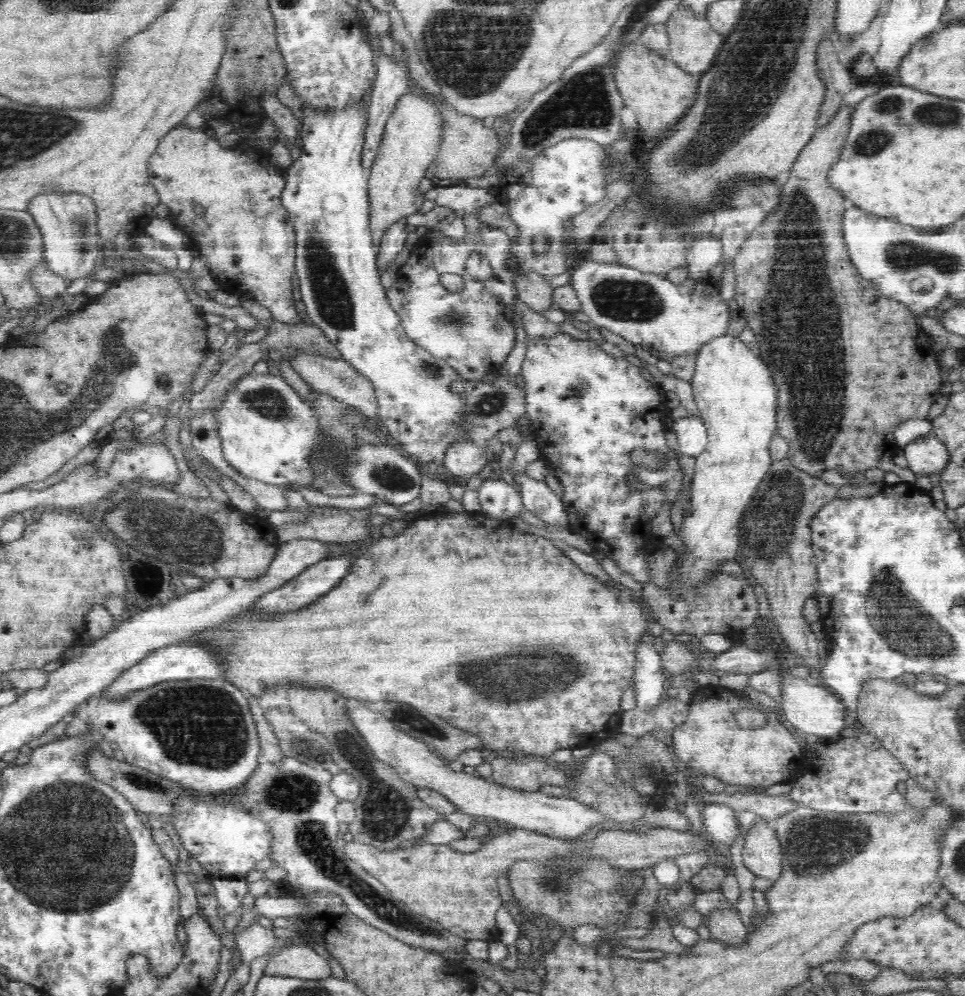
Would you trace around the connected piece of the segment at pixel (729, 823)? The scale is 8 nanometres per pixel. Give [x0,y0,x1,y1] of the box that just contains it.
[702,803,738,844]

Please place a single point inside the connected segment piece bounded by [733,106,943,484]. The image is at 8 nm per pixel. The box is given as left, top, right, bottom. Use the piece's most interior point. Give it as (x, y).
(850, 367)

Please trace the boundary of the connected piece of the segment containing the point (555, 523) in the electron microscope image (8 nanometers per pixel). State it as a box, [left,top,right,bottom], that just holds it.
[513,473,571,528]

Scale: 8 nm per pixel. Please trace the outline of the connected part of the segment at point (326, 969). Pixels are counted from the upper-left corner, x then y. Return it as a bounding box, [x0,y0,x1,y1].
[263,944,331,980]

